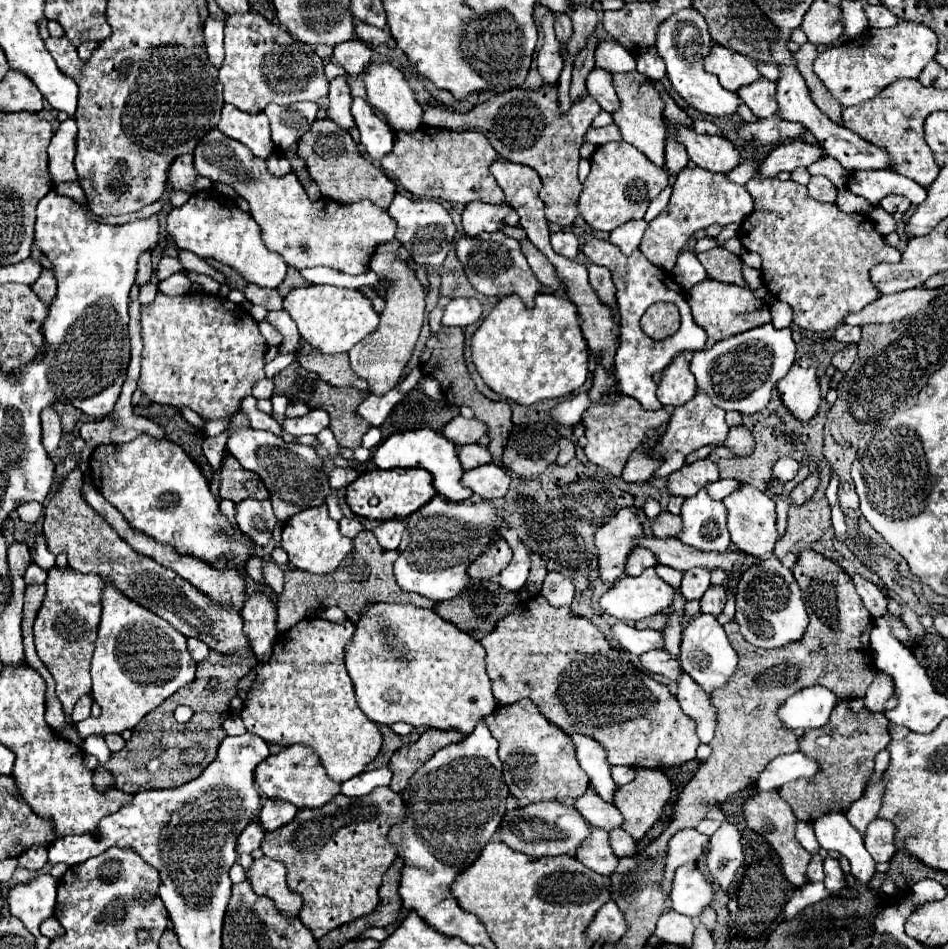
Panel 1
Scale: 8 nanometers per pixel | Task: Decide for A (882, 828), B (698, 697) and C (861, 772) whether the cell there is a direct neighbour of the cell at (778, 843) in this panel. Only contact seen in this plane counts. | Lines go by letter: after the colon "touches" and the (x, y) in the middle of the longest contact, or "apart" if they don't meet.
A: apart
B: apart
C: touches (788, 805)

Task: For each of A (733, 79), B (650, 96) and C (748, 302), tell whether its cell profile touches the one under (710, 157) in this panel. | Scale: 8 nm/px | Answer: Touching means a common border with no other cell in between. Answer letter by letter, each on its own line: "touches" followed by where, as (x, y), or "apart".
A: apart
B: touches (666, 128)
C: apart

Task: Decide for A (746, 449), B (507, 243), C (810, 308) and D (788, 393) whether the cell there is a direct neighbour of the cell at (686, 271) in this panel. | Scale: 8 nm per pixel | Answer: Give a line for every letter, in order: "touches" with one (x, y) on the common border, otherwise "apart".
A: apart
B: apart
C: apart
D: apart

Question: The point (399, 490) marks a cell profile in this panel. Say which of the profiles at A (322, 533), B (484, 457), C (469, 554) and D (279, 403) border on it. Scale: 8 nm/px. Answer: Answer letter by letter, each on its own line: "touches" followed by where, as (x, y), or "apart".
A: apart
B: apart
C: touches (420, 507)
D: apart

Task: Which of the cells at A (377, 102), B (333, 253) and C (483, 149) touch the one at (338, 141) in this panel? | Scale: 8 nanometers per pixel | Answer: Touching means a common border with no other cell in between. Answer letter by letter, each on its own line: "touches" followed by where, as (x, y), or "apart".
A: apart
B: touches (355, 201)
C: touches (386, 174)

